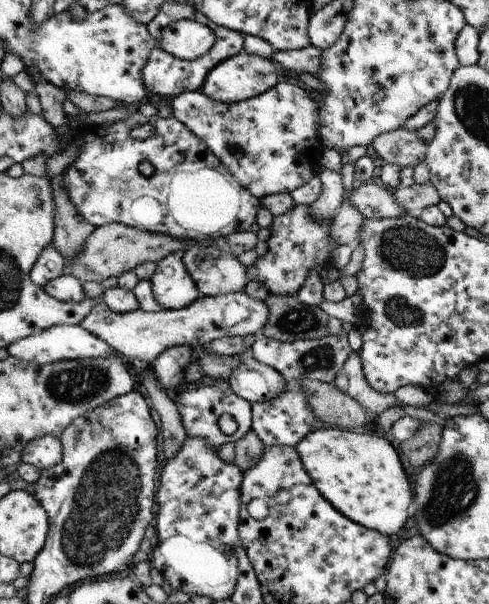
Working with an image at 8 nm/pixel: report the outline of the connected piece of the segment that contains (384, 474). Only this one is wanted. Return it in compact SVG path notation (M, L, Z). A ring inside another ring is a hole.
M320 424L300 444L296 445L295 449L301 455L302 464L322 497L351 521L357 522L367 529L386 533L388 537L396 537L396 533L404 527L404 523L411 517L409 509L414 503L412 501L412 487L410 487L410 481L404 473L402 461L400 461L396 449L386 439L377 437L372 429L351 431L329 428Z

